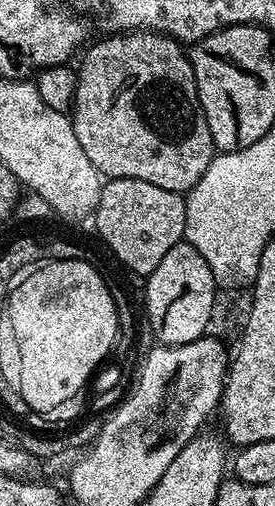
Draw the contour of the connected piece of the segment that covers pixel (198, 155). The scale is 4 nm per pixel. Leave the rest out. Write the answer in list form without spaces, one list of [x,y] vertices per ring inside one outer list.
[[[126,31],[107,37],[83,52],[84,60],[76,71],[76,98],[72,100],[70,118],[83,152],[101,176],[108,179],[137,179],[150,181],[158,189],[191,191],[202,173],[206,173],[214,148],[210,125],[206,125],[200,108],[189,52],[179,41],[159,31]]]

